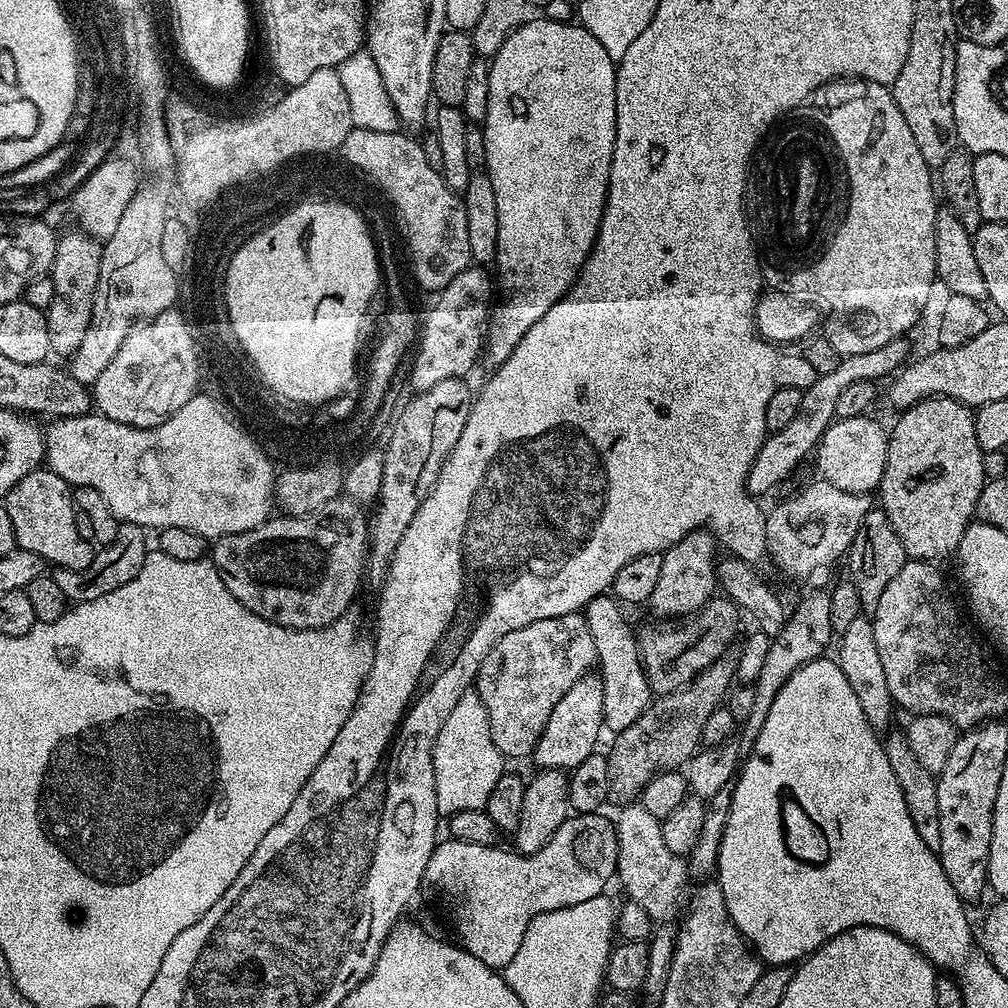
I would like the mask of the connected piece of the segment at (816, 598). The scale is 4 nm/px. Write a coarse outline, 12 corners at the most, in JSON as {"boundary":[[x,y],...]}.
{"boundary":[[812,592],[771,641],[742,722],[752,752],[776,692],[794,670],[821,659],[834,633],[828,592]]}

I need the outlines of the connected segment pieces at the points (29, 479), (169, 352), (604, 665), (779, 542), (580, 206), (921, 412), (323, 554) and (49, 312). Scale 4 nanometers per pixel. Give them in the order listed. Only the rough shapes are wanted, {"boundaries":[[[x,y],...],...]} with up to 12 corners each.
{"boundaries":[[[41,466],[3,497],[17,548],[81,572],[73,485]],[[185,313],[133,327],[90,388],[99,415],[157,428],[197,395]],[[611,594],[582,610],[604,727],[626,732],[654,699],[640,643]],[[816,478],[766,515],[788,576],[843,557],[874,504]],[[531,20],[488,64],[495,370],[572,289],[614,158],[616,65]],[[931,396],[878,489],[905,553],[951,557],[986,483],[976,417]],[[337,498],[210,548],[278,626],[328,628],[366,576],[370,520]],[[73,230],[56,241],[46,330],[70,358],[90,326],[101,241]]]}

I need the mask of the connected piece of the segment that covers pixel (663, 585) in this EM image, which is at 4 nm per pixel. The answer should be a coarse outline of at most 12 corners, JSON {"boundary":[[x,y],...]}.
{"boundary":[[706,528],[662,554],[650,608],[687,618],[718,592]]}

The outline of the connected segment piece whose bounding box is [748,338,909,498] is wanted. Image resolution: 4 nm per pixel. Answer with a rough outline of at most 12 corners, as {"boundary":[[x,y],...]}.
{"boundary":[[907,339],[845,356],[804,389],[798,415],[769,432],[748,491],[764,498],[815,453],[850,382],[883,381]]}

